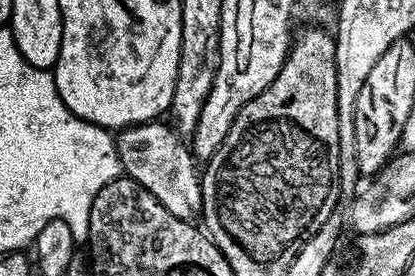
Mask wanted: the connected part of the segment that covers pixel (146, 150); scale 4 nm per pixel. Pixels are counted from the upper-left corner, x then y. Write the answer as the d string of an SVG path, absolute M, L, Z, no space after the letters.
M162 120L141 122L135 126L123 126L117 131L116 141L125 177L148 188L148 192L152 192L152 196L156 196L156 200L160 200L160 204L172 212L172 216L185 222L194 222L201 215L200 170L199 167L194 167L196 159L191 147L182 143L185 141L176 130Z

